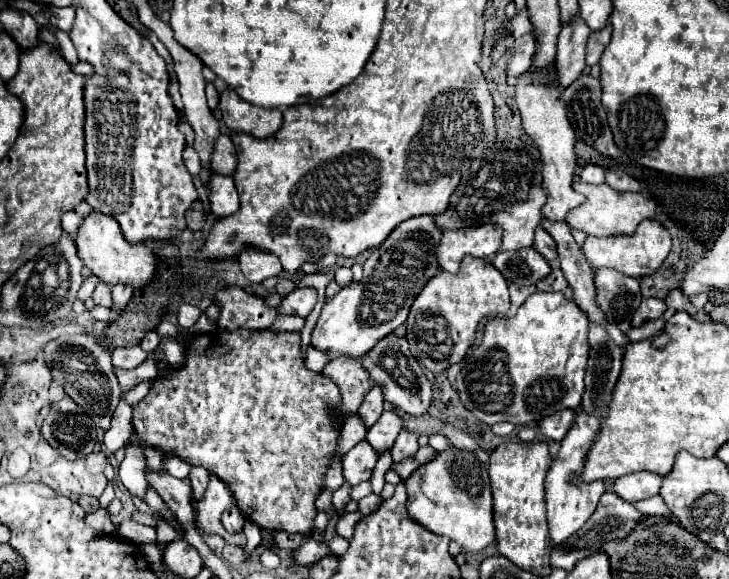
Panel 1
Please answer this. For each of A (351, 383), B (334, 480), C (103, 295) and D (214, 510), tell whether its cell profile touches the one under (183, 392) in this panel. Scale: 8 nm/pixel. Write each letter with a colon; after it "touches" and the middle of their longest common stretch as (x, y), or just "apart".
A: touches (339, 390)
B: touches (326, 474)
C: apart
D: touches (226, 485)

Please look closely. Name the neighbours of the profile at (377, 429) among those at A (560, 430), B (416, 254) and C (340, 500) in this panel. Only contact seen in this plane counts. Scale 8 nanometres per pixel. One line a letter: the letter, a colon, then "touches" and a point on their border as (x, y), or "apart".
A: apart
B: apart
C: apart

